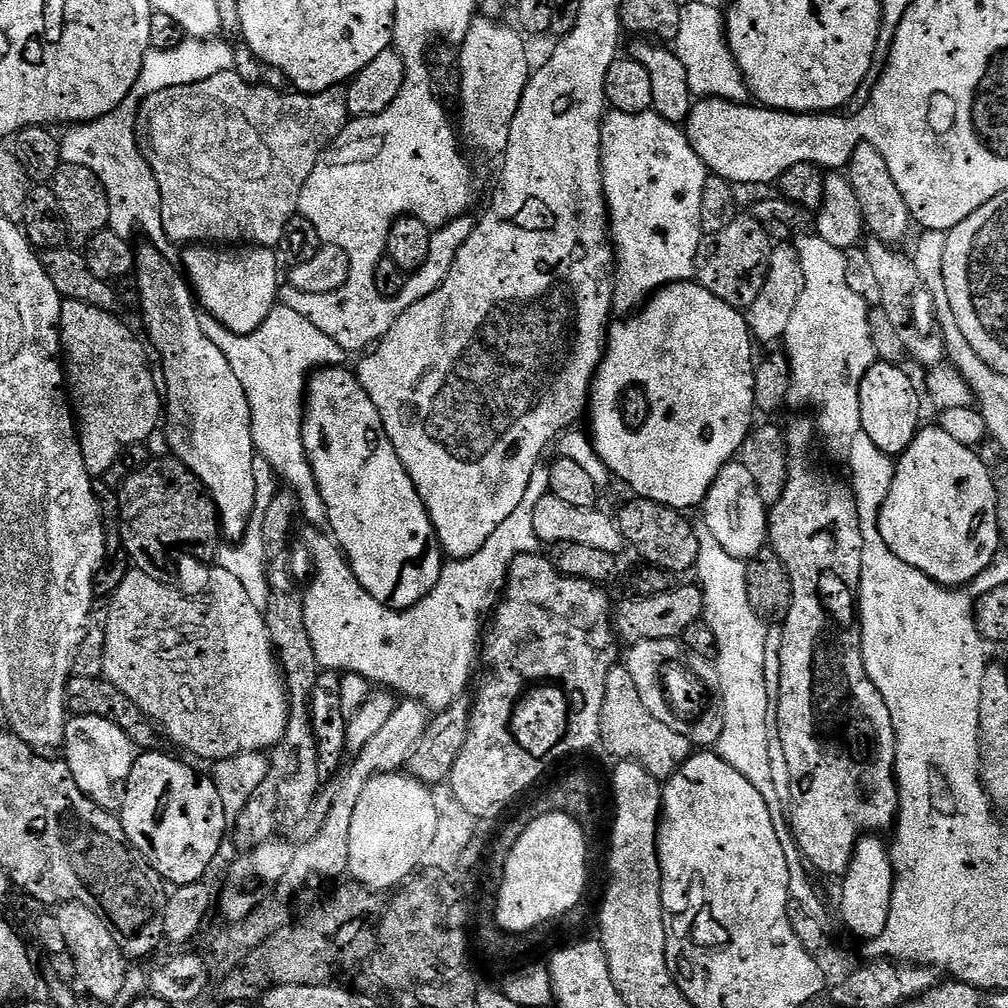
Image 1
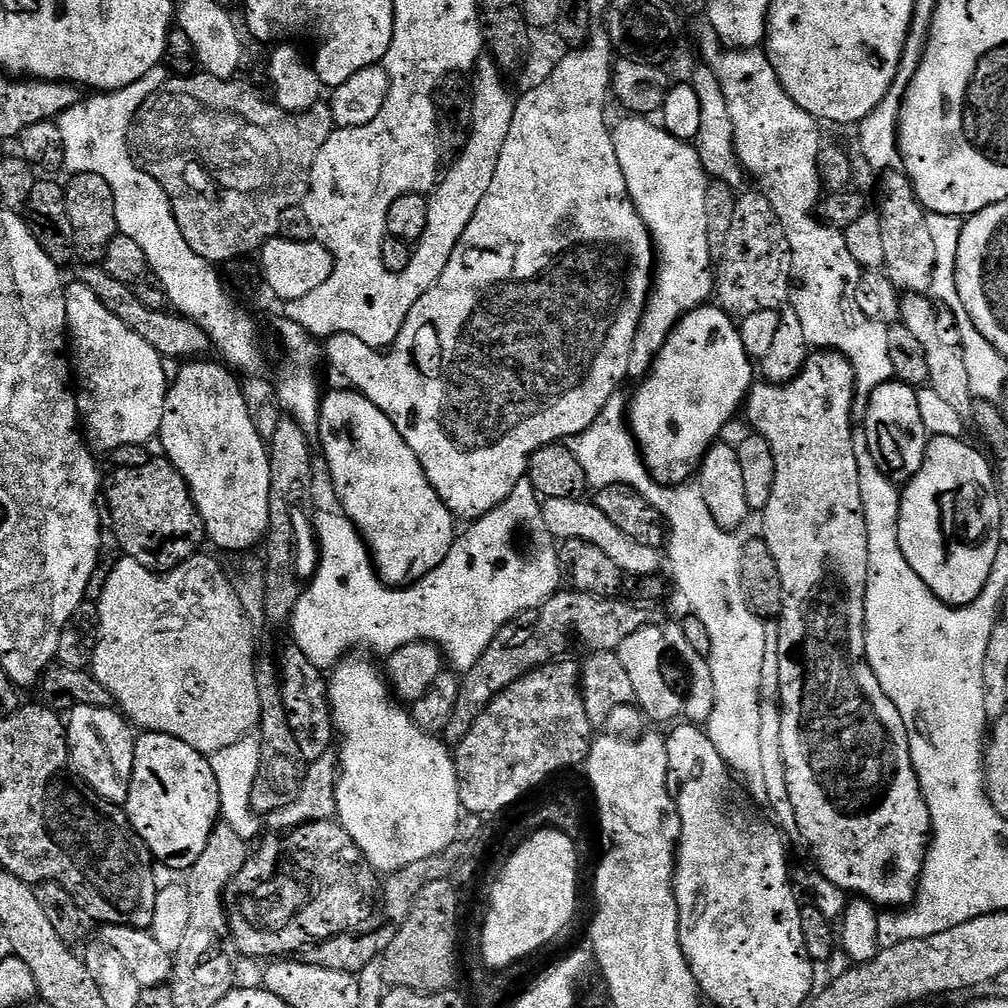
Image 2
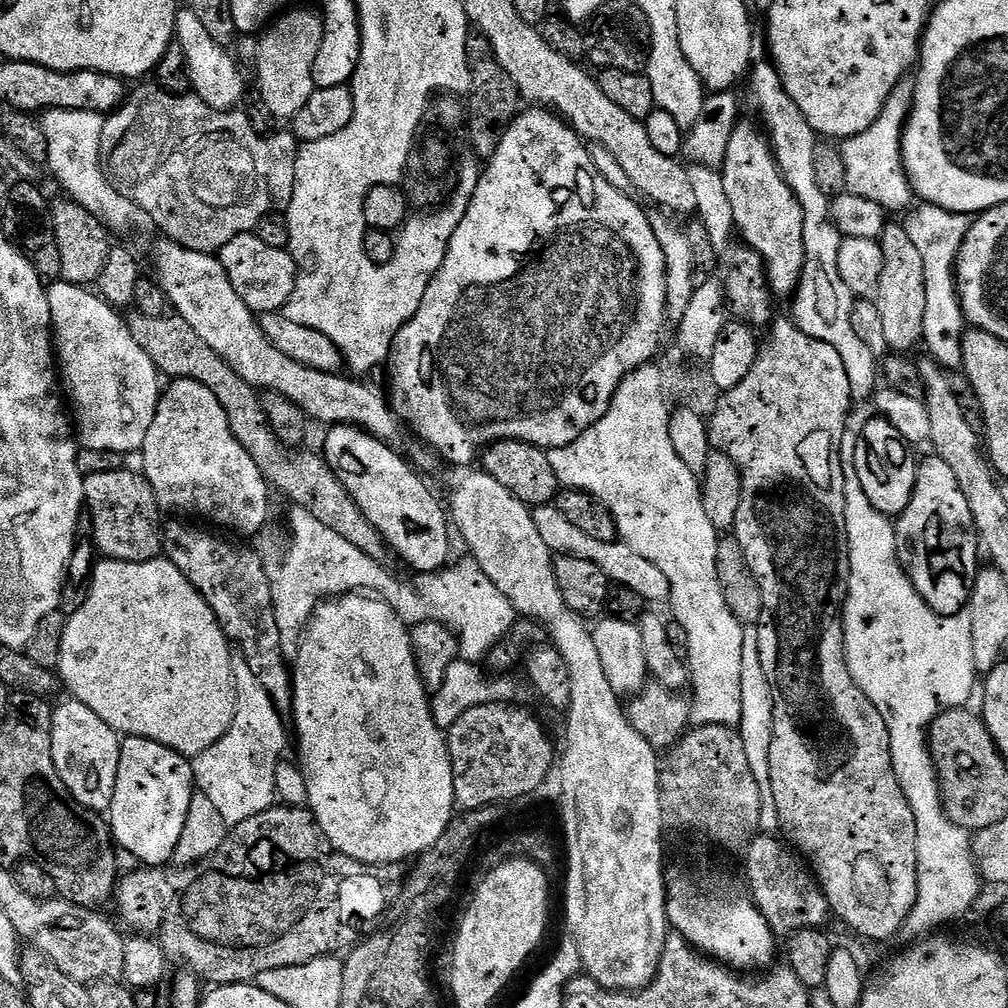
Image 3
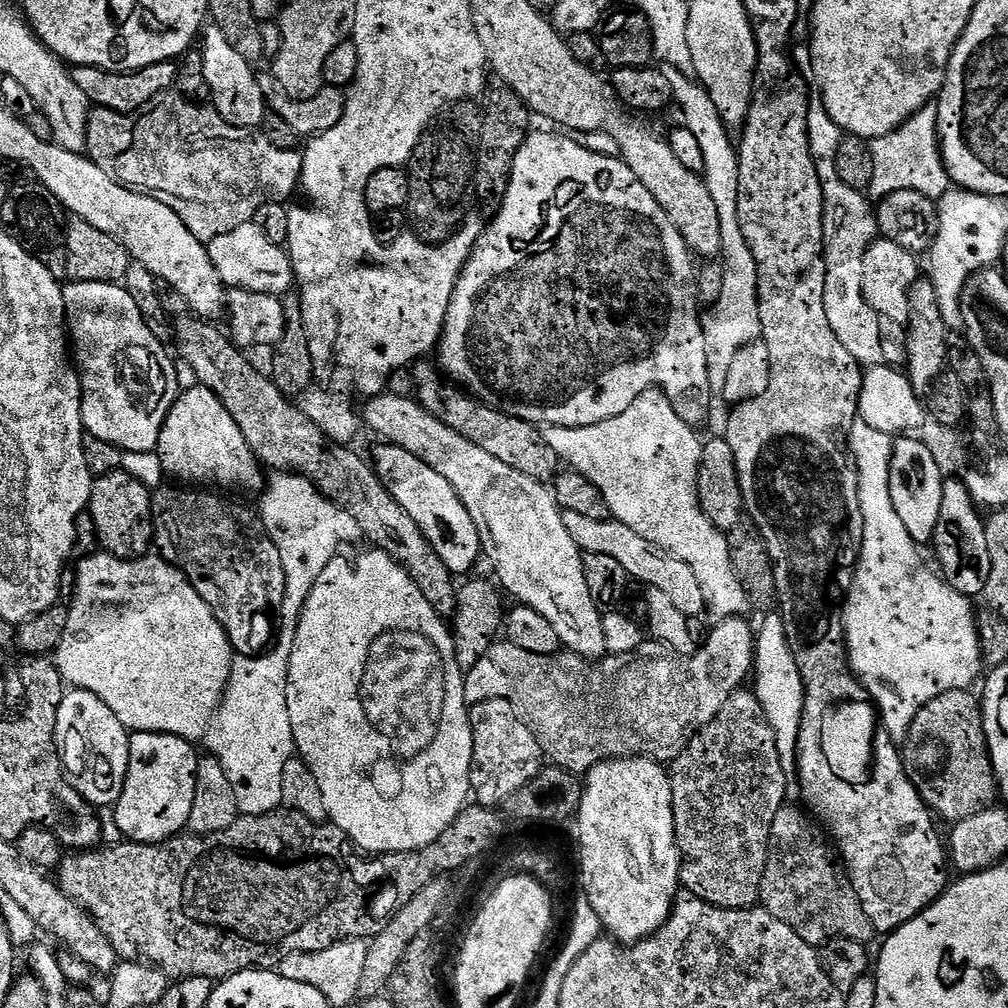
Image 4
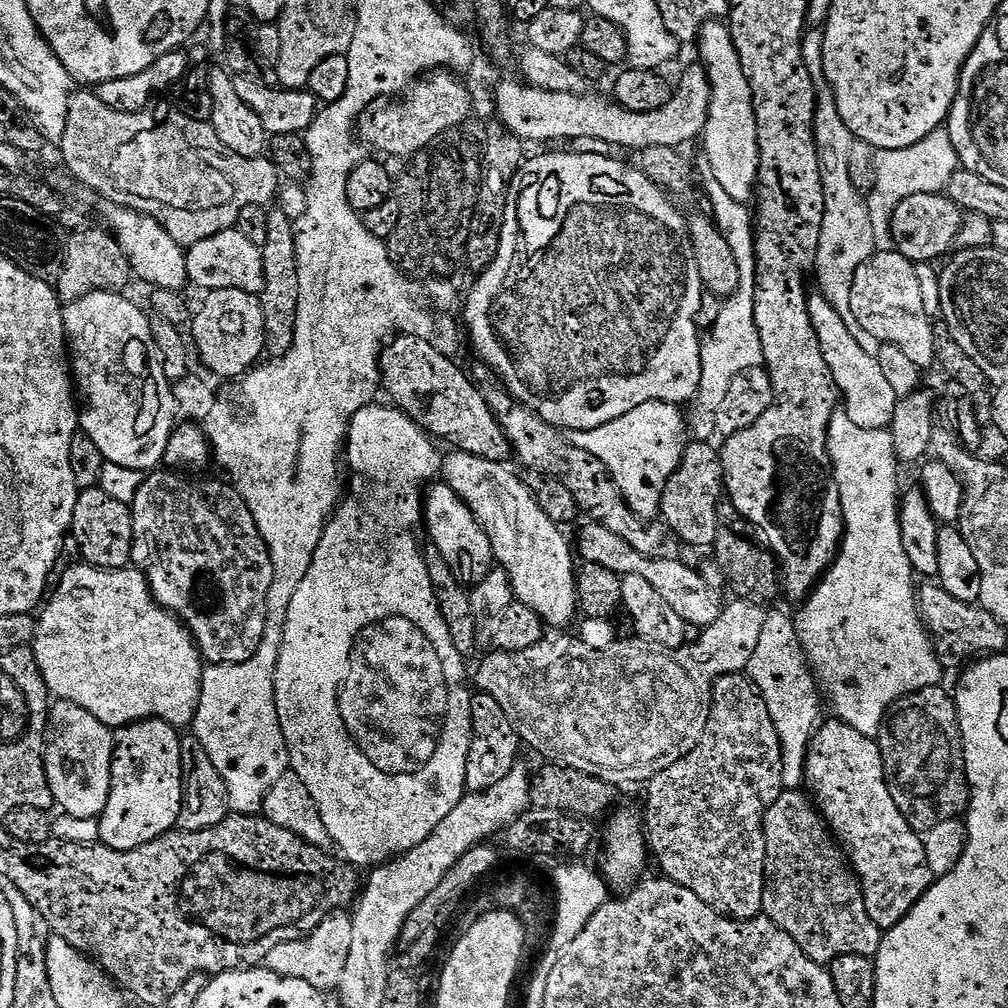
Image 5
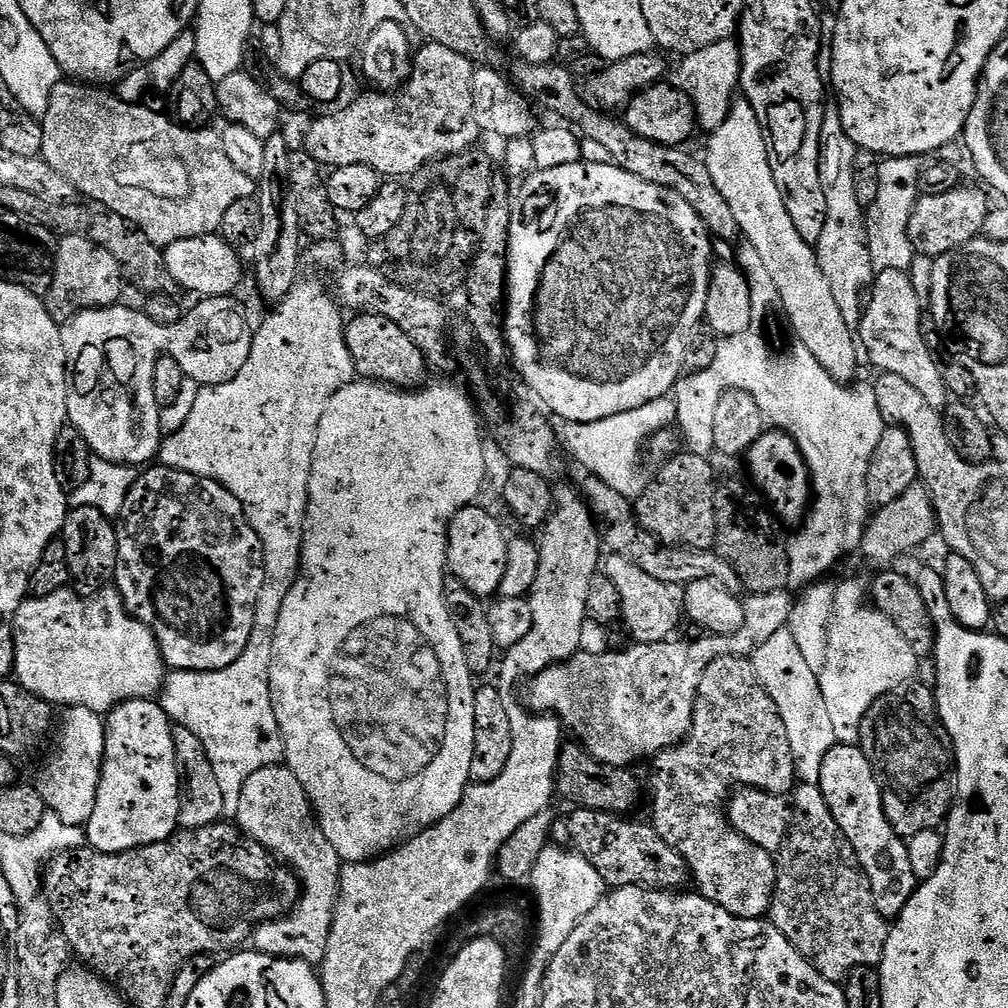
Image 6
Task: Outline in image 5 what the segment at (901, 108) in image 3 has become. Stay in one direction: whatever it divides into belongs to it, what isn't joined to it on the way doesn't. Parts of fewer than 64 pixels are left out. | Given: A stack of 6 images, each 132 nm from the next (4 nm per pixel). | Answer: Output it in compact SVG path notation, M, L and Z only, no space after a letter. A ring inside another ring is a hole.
M947 127L934 130L922 142L914 142L914 146L906 146L906 150L879 150L874 162L874 190L867 193L870 210L870 226L874 229L876 252L893 251L892 219L894 210L898 210L906 198L914 198L914 194L943 193L947 189L950 177L962 167L958 158L958 150L954 150L954 142L950 138Z

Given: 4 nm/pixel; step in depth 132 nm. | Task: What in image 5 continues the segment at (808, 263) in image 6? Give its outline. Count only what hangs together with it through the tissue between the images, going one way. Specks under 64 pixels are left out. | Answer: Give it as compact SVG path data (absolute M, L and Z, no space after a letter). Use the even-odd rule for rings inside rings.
M711 20L700 31L698 45L700 44L699 63L703 64L704 72L712 90L710 92L710 114L704 127L702 145L704 144L703 159L710 162L710 170L714 170L714 178L726 189L726 194L734 198L739 204L748 204L757 195L758 181L760 179L760 151L758 150L758 122L754 114L754 98L750 90L750 82L746 78L746 70L742 70L742 58L738 58L738 50L734 46L732 29L727 23ZM823 294L809 295L808 313L814 326L814 334L818 334L822 358L826 358L830 374L834 374L842 408L848 413L850 422L855 422L857 426L862 426L866 430L888 428L894 418L898 394L891 388L886 374L882 374L882 366L878 366L876 357L862 350L853 325L844 320L842 314L838 314L838 310L834 310L834 306Z

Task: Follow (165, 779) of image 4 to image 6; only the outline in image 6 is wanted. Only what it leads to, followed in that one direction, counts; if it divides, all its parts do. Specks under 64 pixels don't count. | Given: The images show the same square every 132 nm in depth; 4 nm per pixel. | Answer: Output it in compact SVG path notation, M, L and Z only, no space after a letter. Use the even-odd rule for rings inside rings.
M155 699L146 700L127 700L124 704L119 704L113 712L107 713L104 733L106 734L106 746L104 747L104 765L102 766L102 774L100 775L100 785L98 786L98 798L94 802L94 814L90 814L86 825L86 840L91 847L98 852L125 852L126 850L134 850L141 848L147 844L154 842L162 842L166 838L170 838L178 831L180 819L178 818L178 810L180 809L180 775L178 774L178 766L174 758L174 738L172 737L173 723L164 713L164 709L160 707Z

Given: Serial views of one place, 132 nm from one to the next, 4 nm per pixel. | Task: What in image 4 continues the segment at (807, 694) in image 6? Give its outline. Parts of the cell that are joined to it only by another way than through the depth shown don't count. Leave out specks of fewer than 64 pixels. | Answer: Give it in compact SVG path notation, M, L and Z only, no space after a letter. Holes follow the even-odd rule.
M768 614L761 620L764 621L761 622L760 628L758 624L758 631L754 636L754 680L756 676L754 691L764 711L764 719L768 721L776 739L779 771L784 773L785 785L792 786L798 780L798 745L800 742L800 723L804 713L804 675L800 672L798 660L792 653L793 645L790 643L790 631L784 625L784 618L779 614Z

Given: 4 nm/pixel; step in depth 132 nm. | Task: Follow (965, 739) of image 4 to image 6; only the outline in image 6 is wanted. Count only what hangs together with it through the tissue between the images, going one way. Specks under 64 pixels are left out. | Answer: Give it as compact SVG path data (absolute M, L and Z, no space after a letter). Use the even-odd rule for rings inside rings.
M909 682L903 688L895 688L890 694L878 698L874 706L862 718L860 727L861 748L876 775L882 794L882 806L890 826L905 838L922 834L922 830L937 830L948 818L954 791L954 753L952 739L940 721L936 709L936 694L931 687Z

